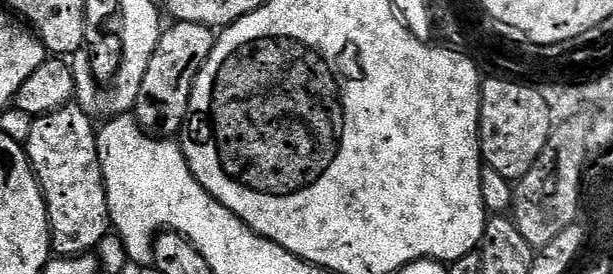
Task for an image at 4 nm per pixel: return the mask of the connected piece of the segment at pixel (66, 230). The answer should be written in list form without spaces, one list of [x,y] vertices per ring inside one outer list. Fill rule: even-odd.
[[[76,102],[37,116],[31,122],[26,151],[48,203],[53,253],[60,258],[91,253],[110,232],[106,186],[96,145],[97,125]]]

